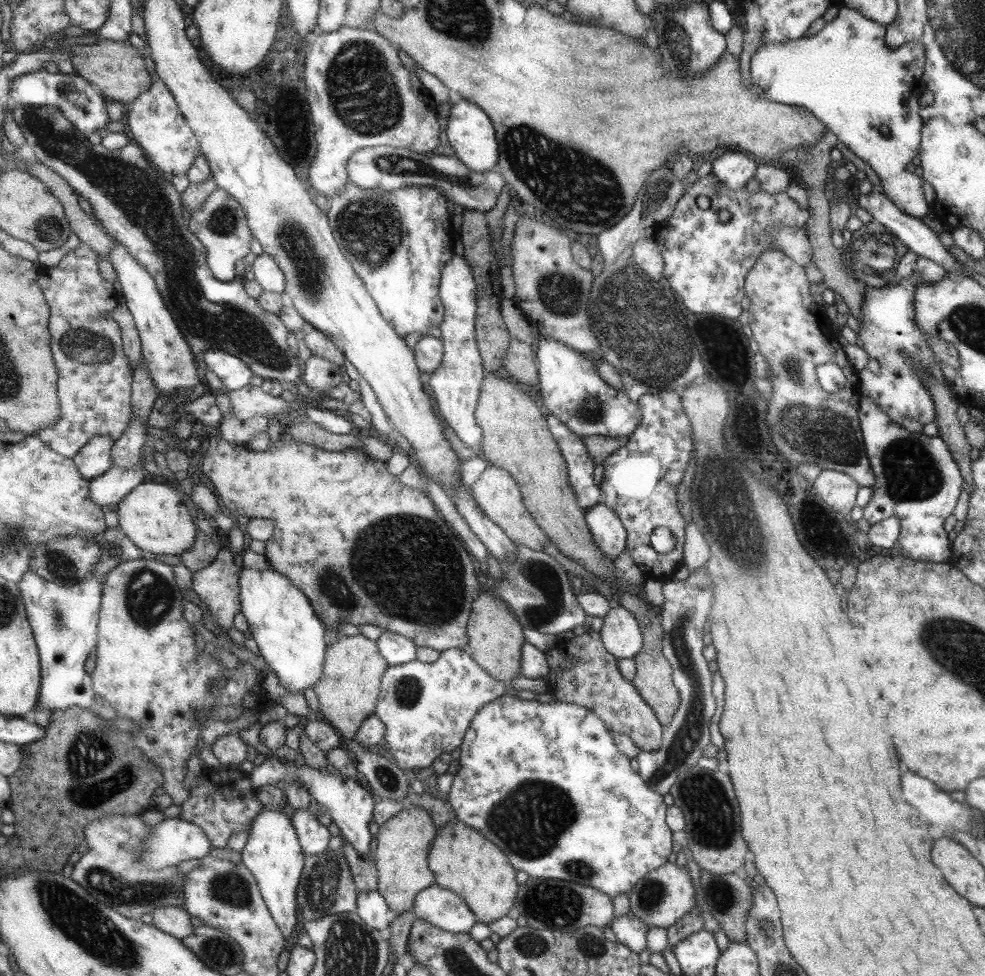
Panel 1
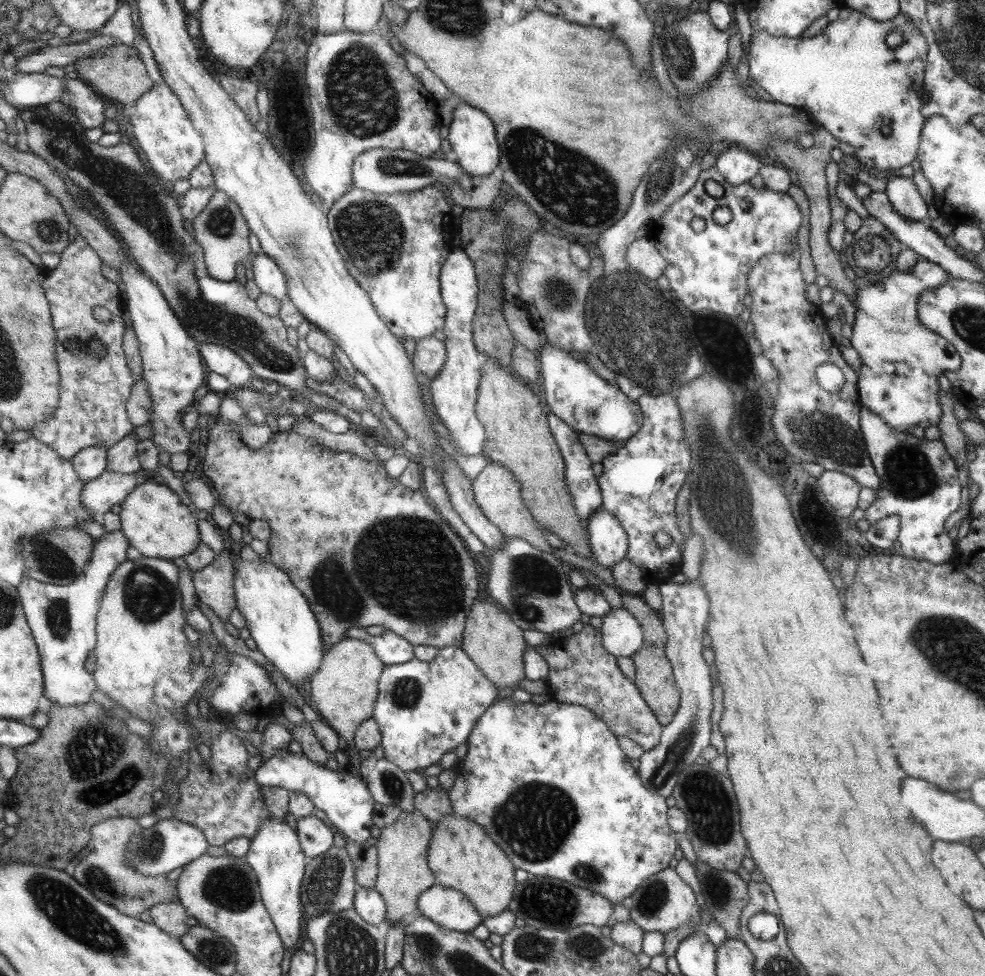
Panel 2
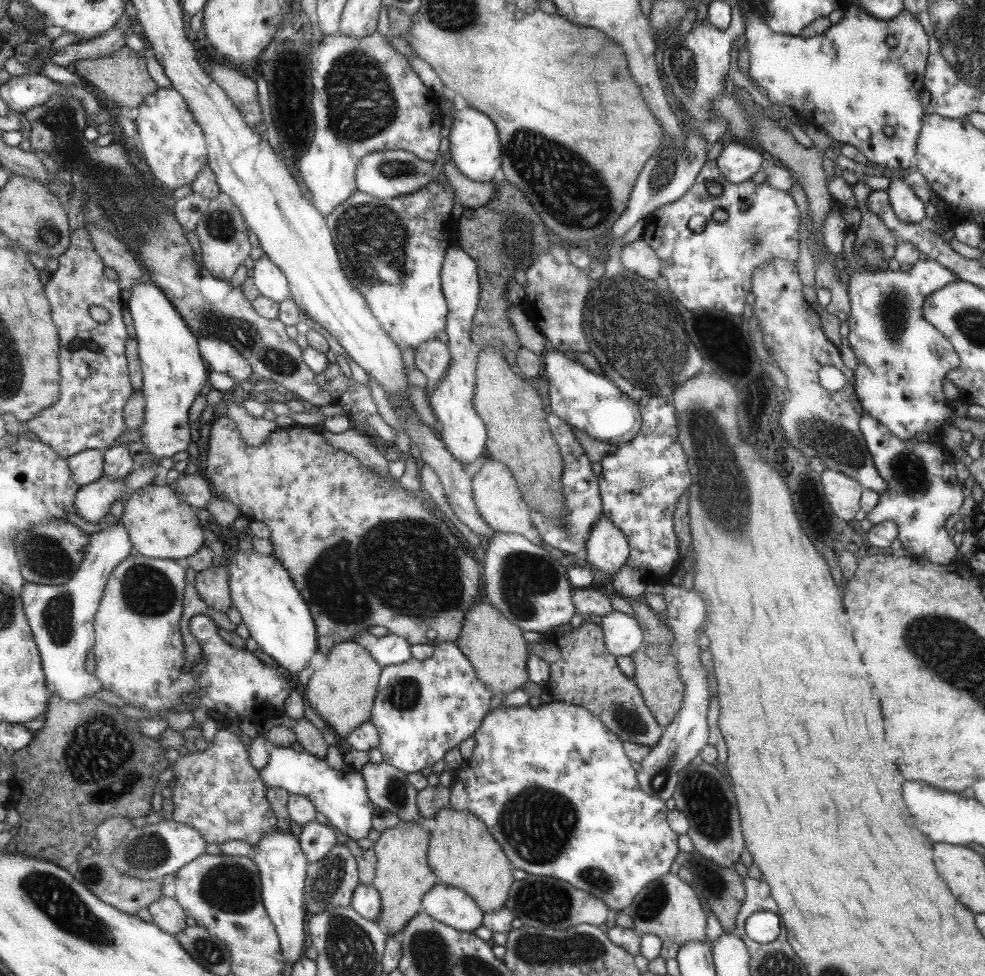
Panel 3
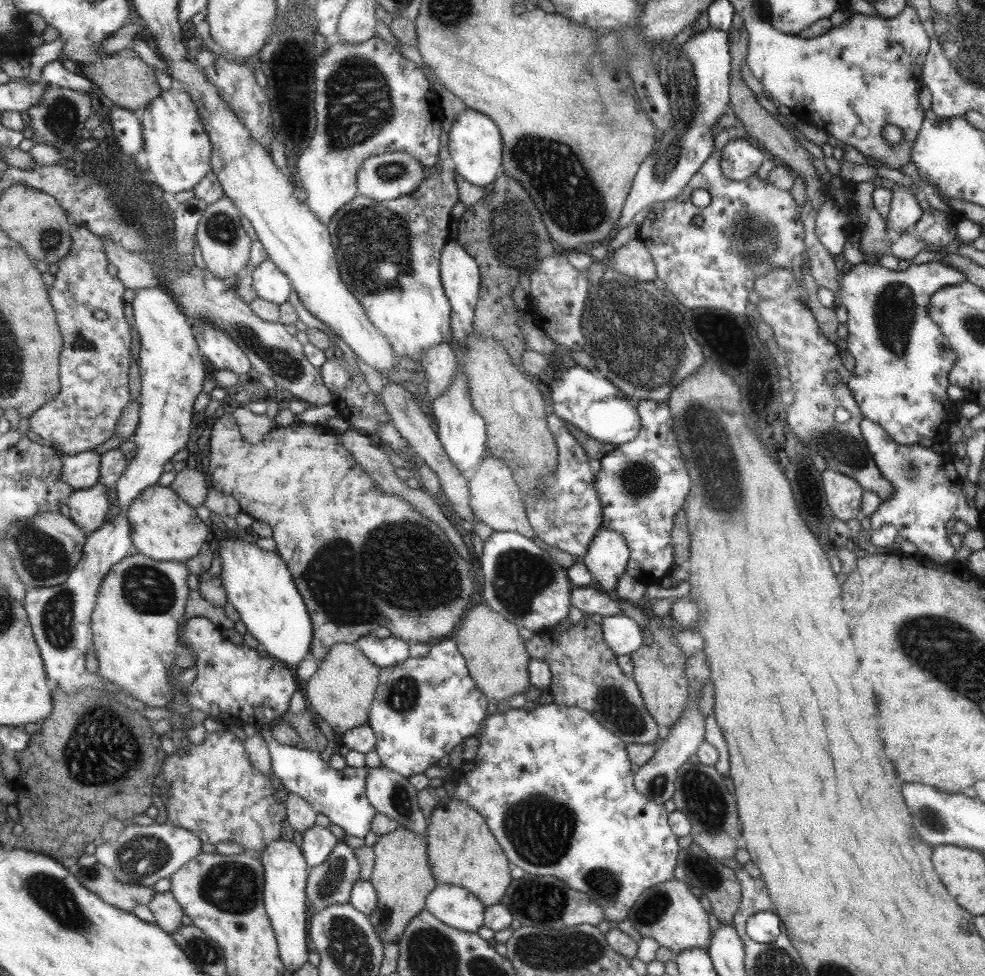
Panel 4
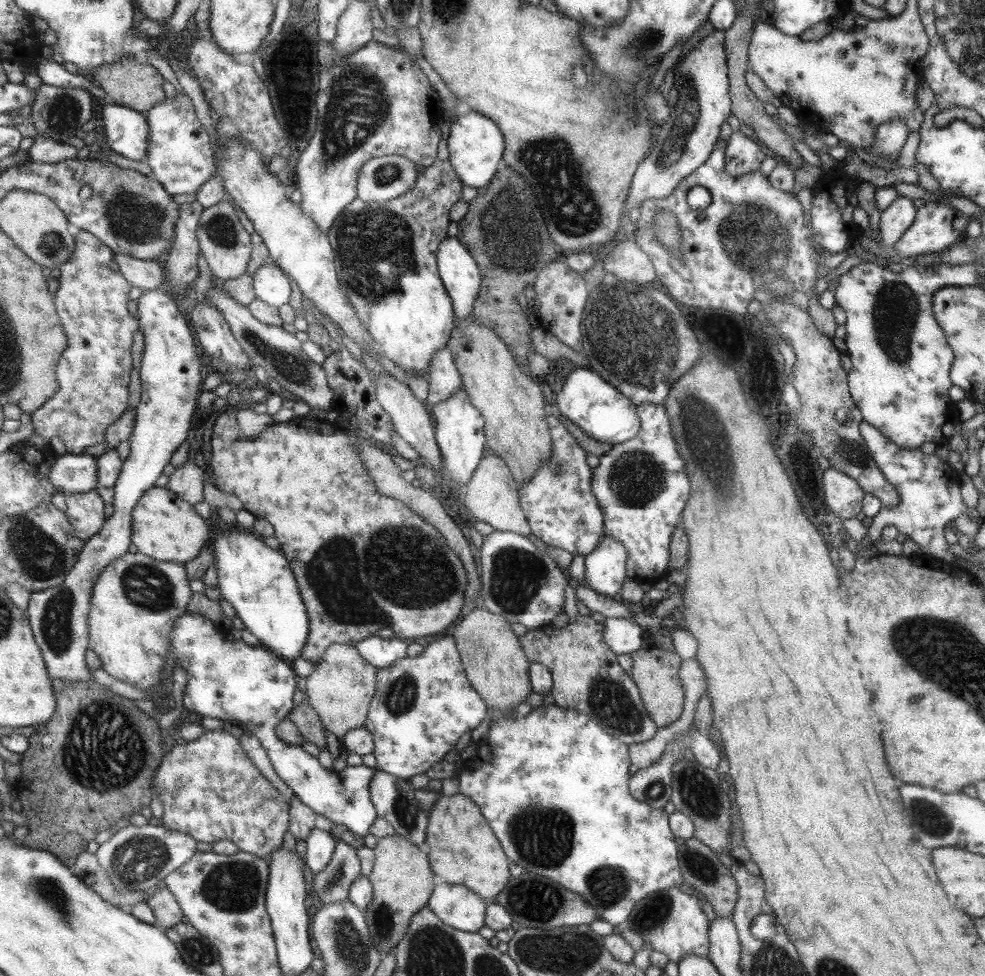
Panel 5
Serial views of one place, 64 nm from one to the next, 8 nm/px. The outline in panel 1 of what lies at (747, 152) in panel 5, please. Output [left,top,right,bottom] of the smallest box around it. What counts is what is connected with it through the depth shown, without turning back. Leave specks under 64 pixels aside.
[711,151,758,190]

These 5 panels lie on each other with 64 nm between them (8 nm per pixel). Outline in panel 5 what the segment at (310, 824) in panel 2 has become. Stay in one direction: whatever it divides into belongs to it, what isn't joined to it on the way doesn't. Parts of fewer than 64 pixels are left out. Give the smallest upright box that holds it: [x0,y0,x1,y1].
[305,827,336,873]

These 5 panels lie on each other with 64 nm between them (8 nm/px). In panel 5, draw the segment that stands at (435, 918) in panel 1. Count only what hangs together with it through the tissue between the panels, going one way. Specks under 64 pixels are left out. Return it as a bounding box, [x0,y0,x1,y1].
[426,883,485,933]

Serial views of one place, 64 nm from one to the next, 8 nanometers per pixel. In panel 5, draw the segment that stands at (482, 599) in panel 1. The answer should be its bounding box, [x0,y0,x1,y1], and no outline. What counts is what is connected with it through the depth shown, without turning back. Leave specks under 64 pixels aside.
[449,605,530,711]

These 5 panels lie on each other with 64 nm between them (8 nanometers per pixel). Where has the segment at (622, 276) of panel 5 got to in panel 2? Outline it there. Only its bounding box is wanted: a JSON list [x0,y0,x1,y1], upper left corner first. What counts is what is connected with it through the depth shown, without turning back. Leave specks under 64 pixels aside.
[626,236,666,280]

